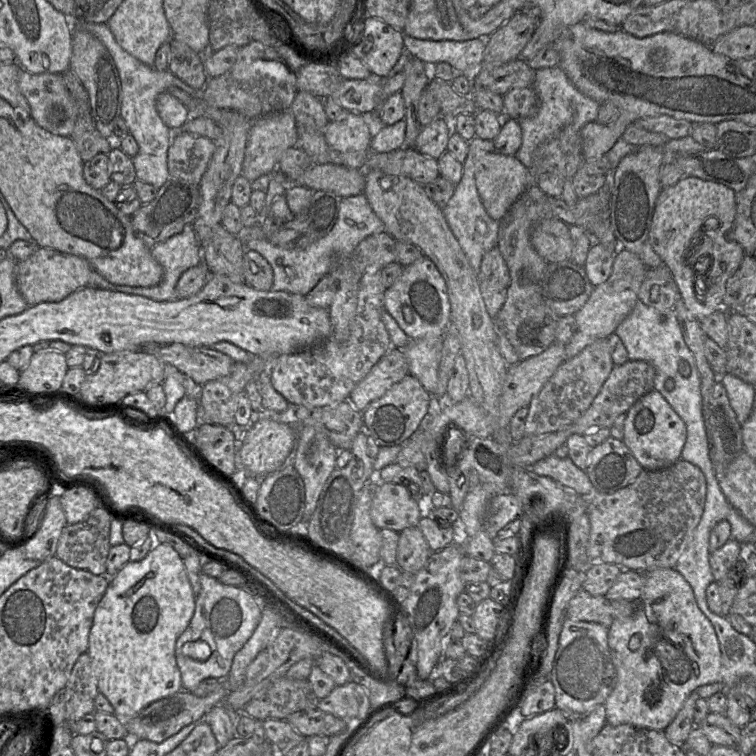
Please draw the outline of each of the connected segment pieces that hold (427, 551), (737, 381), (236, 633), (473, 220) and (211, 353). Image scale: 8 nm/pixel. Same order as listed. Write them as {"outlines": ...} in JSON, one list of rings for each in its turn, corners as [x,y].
{"outlines":[[[[419,526],[399,533],[397,565],[401,571],[415,575],[427,563],[432,551]]],[[[730,373],[718,376],[718,379],[726,389],[729,403],[738,422],[743,424],[755,407],[755,386]]],[[[201,572],[201,591],[196,597],[194,614],[175,645],[183,690],[191,692],[207,678],[225,680],[228,677],[235,654],[253,634],[261,618],[264,604],[251,592],[222,584],[218,579]]],[[[476,136],[470,141],[469,152],[463,163],[462,178],[456,185],[454,194],[443,208],[444,217],[476,274],[480,271],[483,256],[497,246],[498,242],[499,222],[487,214],[475,180],[476,160],[480,156],[494,151],[495,147],[492,140],[483,140]]],[[[170,344],[143,349],[155,355],[163,364],[175,367],[197,385],[227,376],[235,363],[229,356],[209,347]]]]}

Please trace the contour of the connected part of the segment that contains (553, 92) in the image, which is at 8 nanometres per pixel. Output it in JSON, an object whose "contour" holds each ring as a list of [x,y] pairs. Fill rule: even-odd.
{"contour":[[[559,66],[535,70],[532,88],[539,99],[539,109],[534,116],[518,119],[522,130],[522,144],[515,154],[529,169],[532,166],[532,154],[540,143],[557,135],[568,125],[583,127],[586,123],[596,122],[600,106],[598,102],[582,94]]]}

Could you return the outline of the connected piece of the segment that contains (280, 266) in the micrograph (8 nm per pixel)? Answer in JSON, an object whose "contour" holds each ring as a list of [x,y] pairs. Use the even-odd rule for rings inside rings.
{"contour":[[[360,194],[342,198],[338,219],[333,228],[325,237],[305,249],[286,249],[267,240],[250,240],[244,246],[246,250],[258,252],[271,265],[273,270],[272,291],[285,291],[305,296],[331,271],[334,257],[349,257],[362,240],[382,232],[385,232],[384,223],[374,213],[366,196]],[[285,267],[291,269],[294,277],[286,273]]]}

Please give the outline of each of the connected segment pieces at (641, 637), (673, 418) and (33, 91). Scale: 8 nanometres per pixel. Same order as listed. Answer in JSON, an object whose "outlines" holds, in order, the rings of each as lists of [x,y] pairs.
{"outlines":[[[[674,568],[644,572],[640,606],[630,617],[616,619],[608,628],[608,645],[616,671],[612,692],[605,701],[606,722],[664,731],[685,700],[700,686],[721,682],[721,651],[715,629],[698,607],[686,579]]],[[[655,389],[642,396],[626,413],[622,440],[643,469],[660,470],[681,459],[686,425]]],[[[21,69],[18,86],[30,106],[30,116],[45,130],[60,136],[71,136],[77,117],[77,106],[64,84],[61,73],[33,74]]]]}

